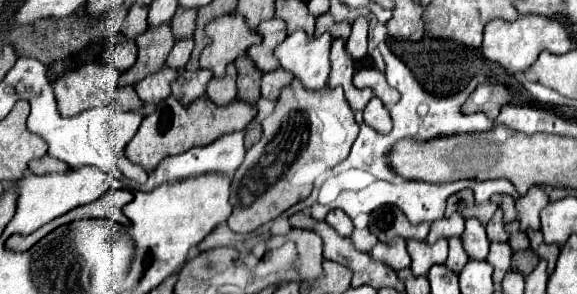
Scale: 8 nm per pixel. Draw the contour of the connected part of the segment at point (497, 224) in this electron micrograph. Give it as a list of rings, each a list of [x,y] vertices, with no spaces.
[[[500,209],[496,211],[496,215],[492,217],[492,221],[486,225],[486,233],[488,233],[488,239],[490,241],[508,241],[508,233],[504,229],[504,223],[502,223],[502,213]]]

